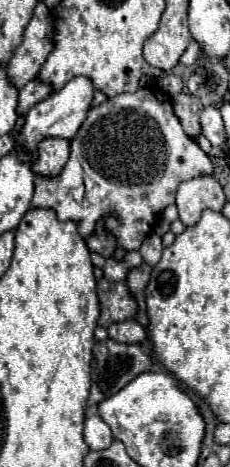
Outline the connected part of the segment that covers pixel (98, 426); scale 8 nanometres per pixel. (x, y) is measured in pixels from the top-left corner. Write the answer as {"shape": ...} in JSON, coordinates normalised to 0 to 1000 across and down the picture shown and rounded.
{"shape":[[[430,889],[378,893],[378,901],[370,901],[370,944],[378,944],[396,966],[465,961],[491,949],[483,919]]]}

